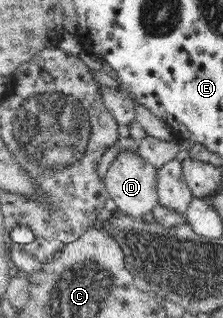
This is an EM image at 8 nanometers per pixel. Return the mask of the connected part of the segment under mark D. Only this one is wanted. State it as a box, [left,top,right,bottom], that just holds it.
[104,151,159,218]

